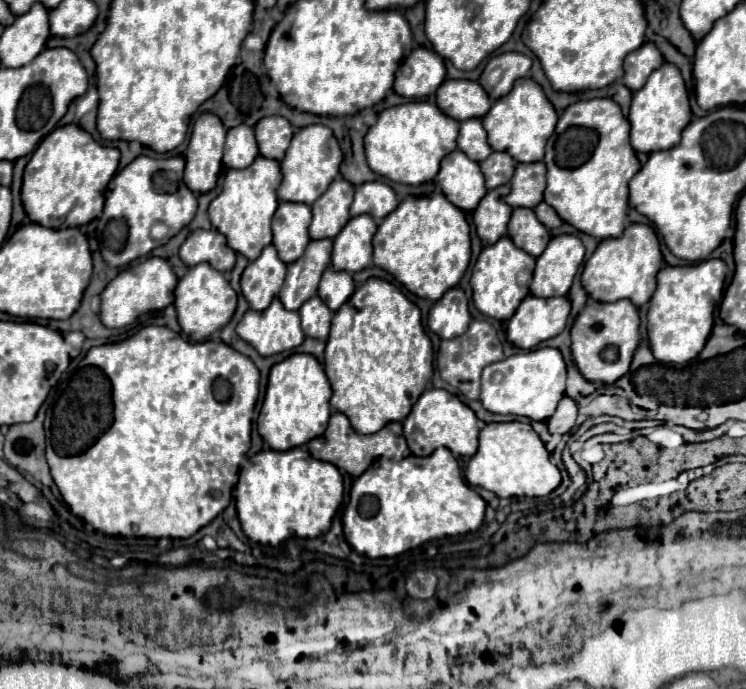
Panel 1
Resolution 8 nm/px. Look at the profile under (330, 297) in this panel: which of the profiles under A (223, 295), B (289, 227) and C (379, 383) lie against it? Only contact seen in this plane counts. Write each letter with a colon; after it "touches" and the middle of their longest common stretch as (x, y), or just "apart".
A: apart
B: apart
C: touches (345, 301)

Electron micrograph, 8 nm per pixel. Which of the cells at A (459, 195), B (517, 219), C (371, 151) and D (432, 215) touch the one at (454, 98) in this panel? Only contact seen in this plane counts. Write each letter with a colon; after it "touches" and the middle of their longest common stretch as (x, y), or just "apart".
A: apart
B: apart
C: touches (444, 112)
D: apart

